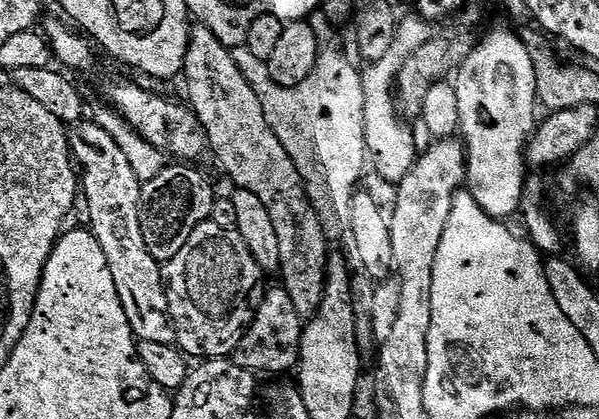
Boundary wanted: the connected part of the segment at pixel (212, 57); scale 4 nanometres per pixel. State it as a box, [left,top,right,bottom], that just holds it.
[184,25,328,320]

